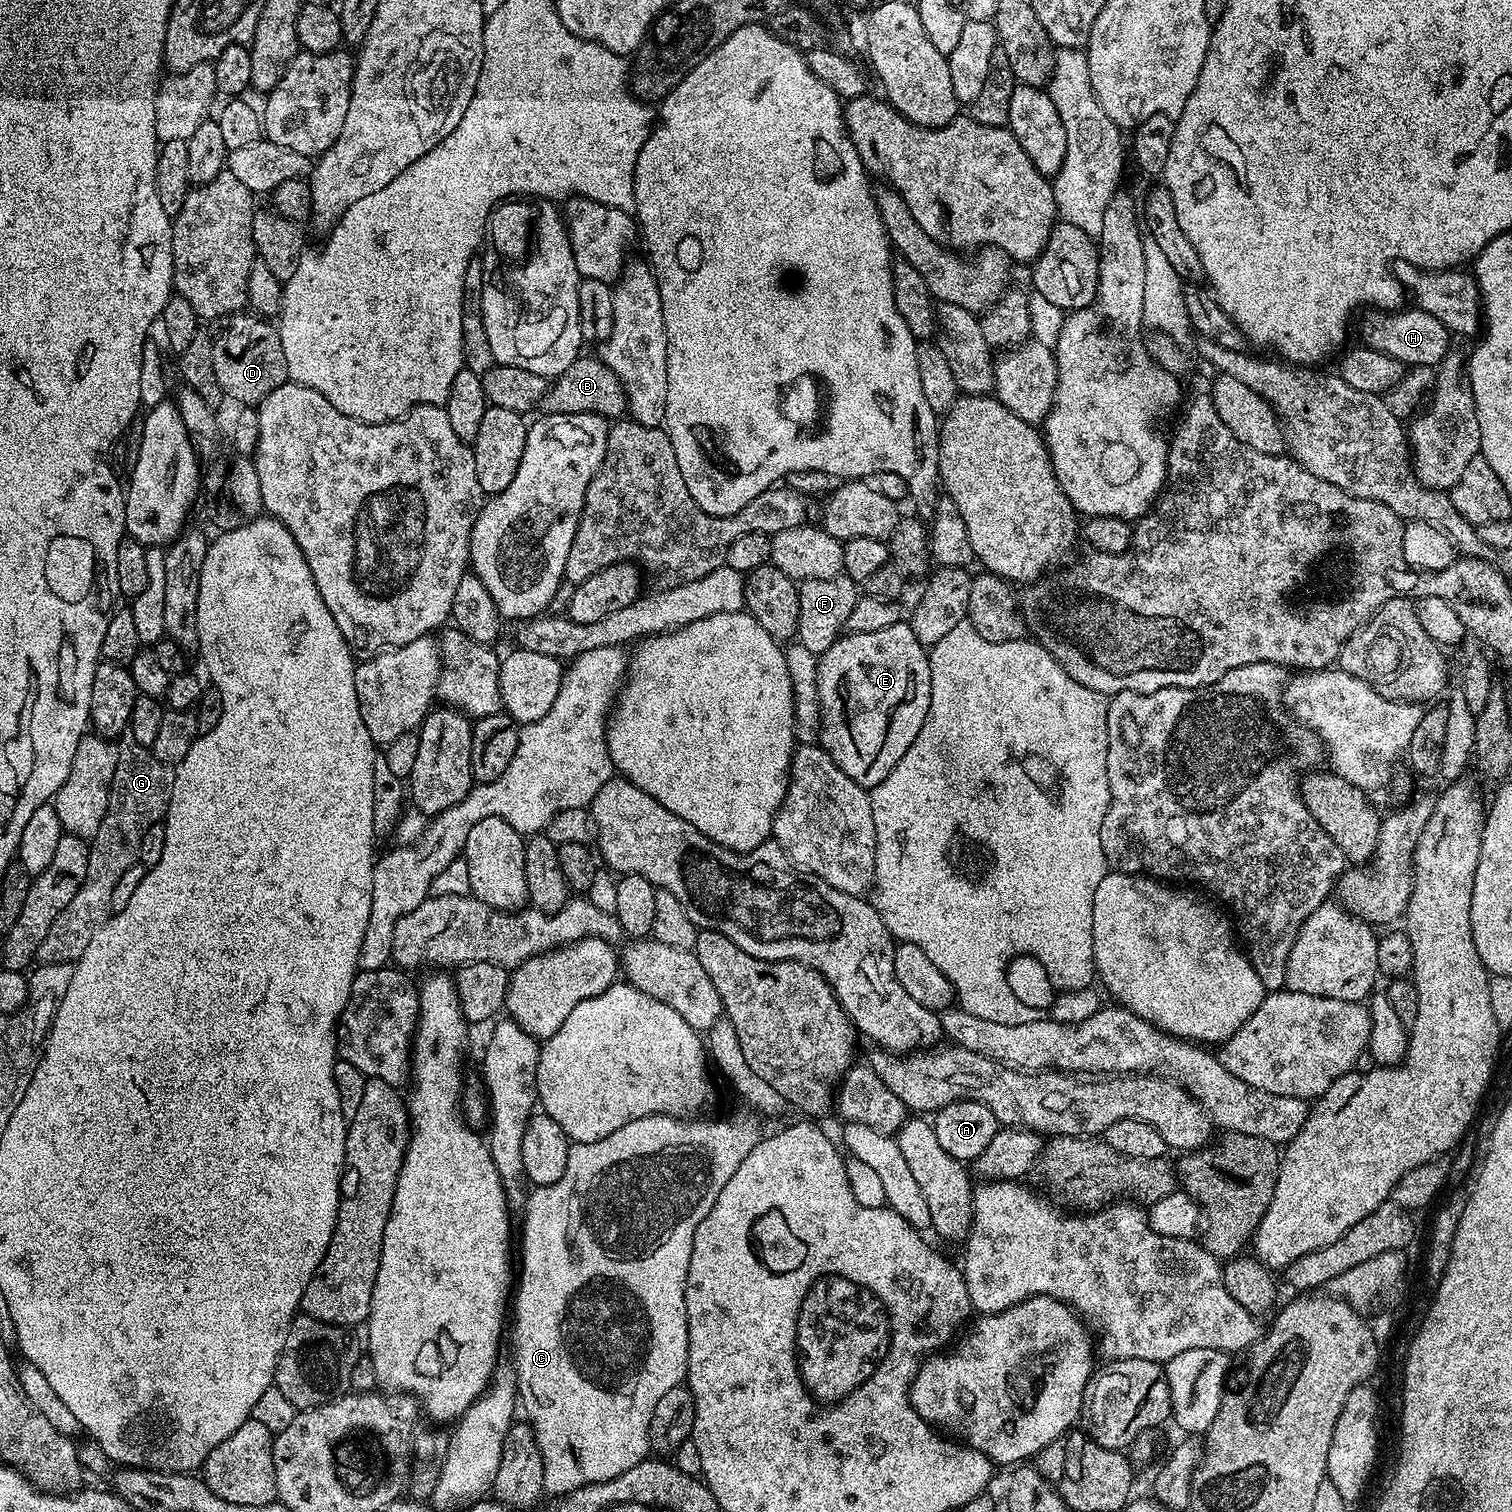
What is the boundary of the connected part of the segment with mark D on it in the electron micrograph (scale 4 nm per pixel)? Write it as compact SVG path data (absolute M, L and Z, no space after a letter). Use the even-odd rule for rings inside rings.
M237 314L227 317L224 326L212 341L214 378L218 378L218 386L229 401L259 406L278 386L289 383L286 354L282 354L277 325L256 314Z

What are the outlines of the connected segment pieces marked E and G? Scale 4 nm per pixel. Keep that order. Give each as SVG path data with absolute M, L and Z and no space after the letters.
M901 622L886 626L886 630L848 632L841 635L830 646L830 650L819 653L818 702L820 704L820 726L818 740L834 758L834 762L863 788L877 788L898 766L898 758L910 750L914 738L928 721L932 701L932 679L930 662L925 645L918 642L911 623Z
M131 734L119 737L118 762L114 770L114 782L110 782L110 802L106 806L102 826L98 826L98 834L90 841L86 878L82 882L82 886L78 886L78 894L74 894L74 898L66 906L66 910L62 910L62 914L58 914L58 918L54 918L54 926L50 926L42 946L38 946L36 960L41 965L71 965L79 960L81 954L86 950L86 946L90 946L90 938L94 938L94 934L106 923L108 917L113 915L114 886L118 886L118 878L122 878L122 874L126 874L126 870L130 870L130 866L138 863L142 838L146 834L146 830L150 830L150 826L161 823L167 814L170 806L170 794L174 790L175 777L175 767L166 762L158 762L158 758L154 758L151 748L134 742Z

